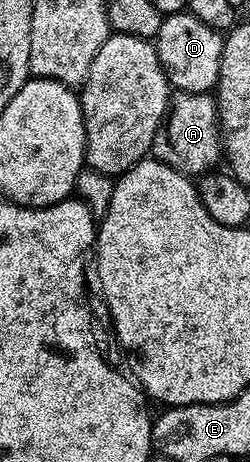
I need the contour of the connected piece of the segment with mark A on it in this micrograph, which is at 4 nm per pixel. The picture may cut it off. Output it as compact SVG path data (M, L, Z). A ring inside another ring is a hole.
M179 92L171 100L167 116L160 130L156 132L151 154L160 162L168 163L174 170L189 177L203 177L215 172L216 162L219 159L221 162L224 155L220 134L220 110L216 108L215 98L208 93Z

